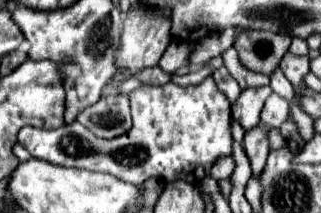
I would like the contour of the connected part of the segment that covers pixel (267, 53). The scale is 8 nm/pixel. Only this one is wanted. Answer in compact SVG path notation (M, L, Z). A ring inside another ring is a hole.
M242 31L234 43L240 61L264 75L272 75L280 67L280 59L290 47L290 35L278 35L270 31Z

